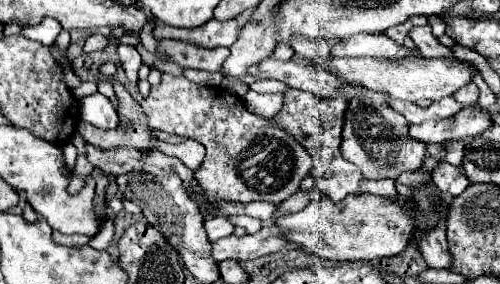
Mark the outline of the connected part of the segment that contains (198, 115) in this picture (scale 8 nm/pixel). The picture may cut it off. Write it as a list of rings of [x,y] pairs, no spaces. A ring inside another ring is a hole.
[[[163,74],[159,86],[151,86],[149,96],[141,102],[143,110],[147,112],[149,124],[157,130],[187,136],[191,140],[197,140],[205,146],[207,154],[203,160],[203,166],[195,172],[195,180],[199,186],[207,192],[209,200],[235,200],[235,202],[269,202],[269,204],[281,204],[289,196],[293,196],[299,190],[301,180],[311,174],[313,160],[307,156],[307,150],[301,148],[297,140],[291,140],[287,132],[267,126],[265,118],[259,118],[251,112],[247,112],[243,100],[239,96],[233,96],[221,88],[211,86],[199,86],[195,82],[189,82],[185,76],[171,76]]]

